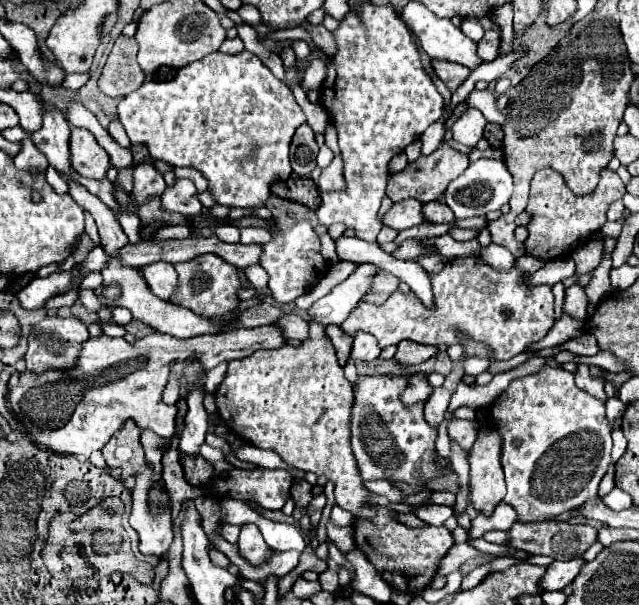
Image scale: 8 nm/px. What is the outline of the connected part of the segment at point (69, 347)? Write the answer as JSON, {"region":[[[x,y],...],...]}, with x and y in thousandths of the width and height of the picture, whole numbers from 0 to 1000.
{"region":[[[70,524],[61,537],[52,537],[45,550],[45,574],[39,583],[42,610],[52,617],[67,617],[70,610],[108,610],[121,583],[127,580],[127,567],[139,560],[136,537],[121,524]]]}

